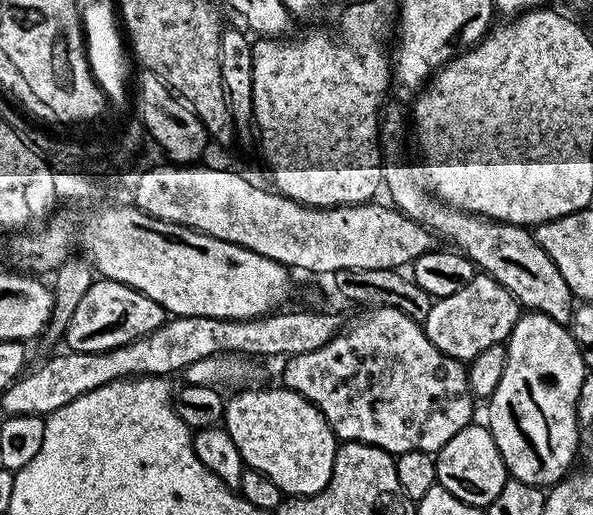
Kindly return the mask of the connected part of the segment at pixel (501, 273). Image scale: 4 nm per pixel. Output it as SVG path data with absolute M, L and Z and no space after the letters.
M384 164L383 187L388 188L387 199L402 214L418 222L441 241L453 240L455 247L463 252L481 273L493 276L500 285L530 312L541 312L546 318L568 326L572 323L574 297L566 278L558 271L558 266L538 246L535 235L527 227L518 224L503 224L497 220L487 220L484 216L474 216L451 206L420 185L416 172L408 164Z

